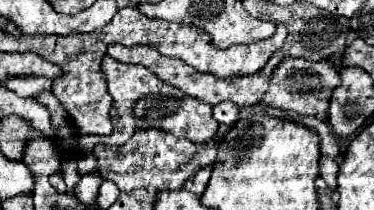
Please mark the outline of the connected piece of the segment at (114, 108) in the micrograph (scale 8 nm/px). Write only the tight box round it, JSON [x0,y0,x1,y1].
[77,57,219,153]

